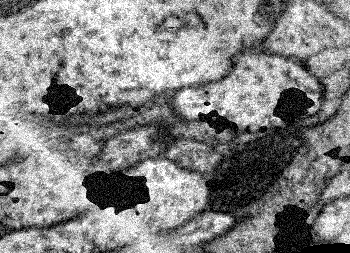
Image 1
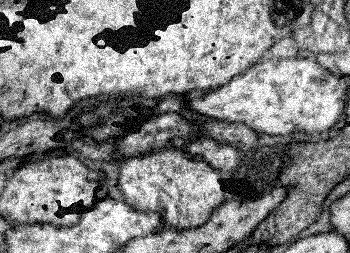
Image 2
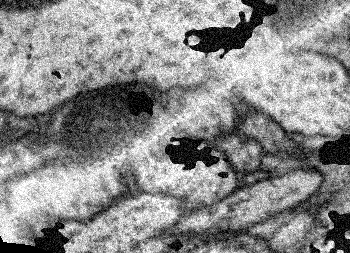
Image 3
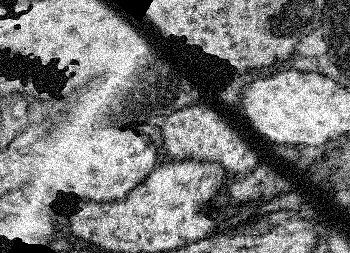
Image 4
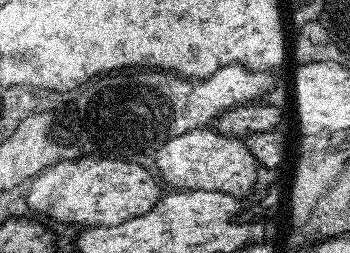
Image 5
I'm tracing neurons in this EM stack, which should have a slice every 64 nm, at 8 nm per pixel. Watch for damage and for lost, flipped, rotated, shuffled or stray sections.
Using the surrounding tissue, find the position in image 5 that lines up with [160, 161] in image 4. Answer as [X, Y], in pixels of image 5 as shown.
[154, 193]

